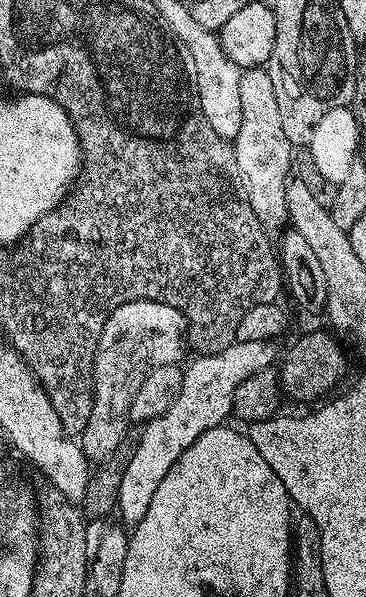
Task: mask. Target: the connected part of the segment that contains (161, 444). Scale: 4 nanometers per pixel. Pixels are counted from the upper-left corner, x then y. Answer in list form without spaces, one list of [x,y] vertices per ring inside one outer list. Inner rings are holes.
[[[238,340],[219,353],[197,356],[197,359],[189,366],[186,365],[183,385],[179,390],[179,396],[175,398],[174,403],[171,404],[170,408],[167,408],[165,413],[153,418],[142,427],[143,432],[141,438],[137,440],[132,456],[128,462],[124,463],[123,469],[121,470],[121,483],[119,484],[116,513],[118,515],[121,514],[122,519],[120,518],[120,521],[126,527],[132,528],[136,526],[139,520],[143,520],[143,516],[147,512],[147,507],[151,504],[151,496],[155,496],[155,488],[159,488],[163,476],[167,476],[167,472],[171,472],[171,464],[175,464],[175,460],[179,460],[179,456],[203,432],[222,425],[232,415],[234,394],[235,390],[239,388],[239,384],[243,384],[247,376],[253,376],[255,372],[261,370],[268,370],[276,363],[277,345],[278,343],[276,341]]]

